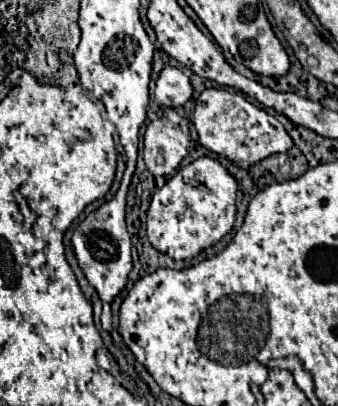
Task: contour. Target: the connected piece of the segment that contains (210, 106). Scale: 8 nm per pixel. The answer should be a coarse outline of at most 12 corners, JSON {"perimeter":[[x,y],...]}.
{"perimeter":[[242,94],[198,96],[206,150],[250,168],[294,146],[274,116]]}

